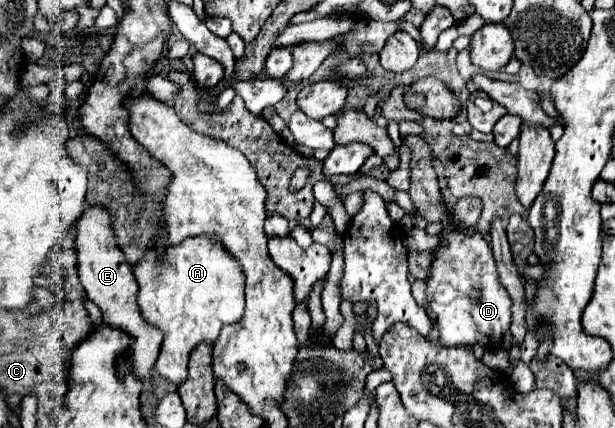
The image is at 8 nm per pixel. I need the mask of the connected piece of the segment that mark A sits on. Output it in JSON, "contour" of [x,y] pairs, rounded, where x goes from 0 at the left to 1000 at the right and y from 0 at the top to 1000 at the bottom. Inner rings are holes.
{"contour":[[[338,551],[302,556],[293,570],[270,565],[267,593],[257,593],[254,579],[247,575],[234,593],[234,603],[215,626],[215,636],[228,668],[224,710],[228,710],[231,738],[267,776],[263,818],[260,818],[250,864],[260,879],[267,879],[273,893],[293,897],[306,874],[306,832],[312,813],[328,794],[351,799],[361,762],[390,752],[390,743],[397,738],[397,636],[390,617],[364,584],[364,575],[354,561],[338,556]]]}

